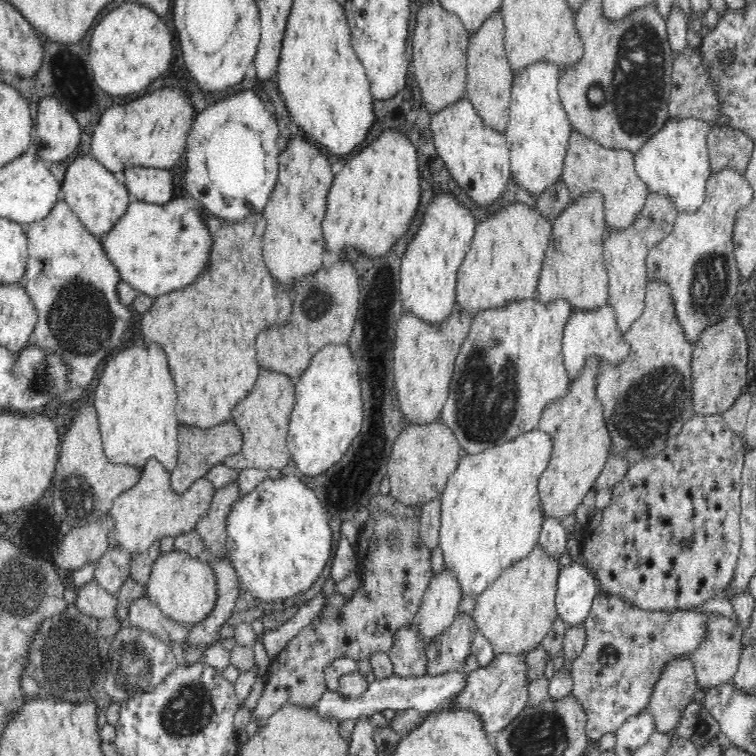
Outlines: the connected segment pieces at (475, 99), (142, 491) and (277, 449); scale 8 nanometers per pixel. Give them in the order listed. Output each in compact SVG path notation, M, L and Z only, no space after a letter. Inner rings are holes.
M495 9L483 20L482 26L472 31L467 39L466 97L476 107L487 126L505 132L510 121L510 92L513 72L505 51L505 26L500 9Z
M148 459L138 482L114 498L110 512L114 525L109 534L109 544L119 544L130 555L140 554L164 536L175 539L178 534L186 534L208 512L214 493L212 483L205 475L196 479L186 492L174 491L166 467L158 459Z
M260 370L258 382L246 400L236 403L231 416L242 433L242 448L234 456L226 458L226 464L240 472L243 469L282 471L291 461L287 449L287 427L295 402L295 380L286 374Z

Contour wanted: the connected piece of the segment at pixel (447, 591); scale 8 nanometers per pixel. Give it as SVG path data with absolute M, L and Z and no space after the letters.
M444 565L444 570L440 574L431 576L425 590L425 598L416 616L417 627L426 648L434 636L442 634L457 620L455 617L461 596L461 583L457 581L457 575L452 567Z

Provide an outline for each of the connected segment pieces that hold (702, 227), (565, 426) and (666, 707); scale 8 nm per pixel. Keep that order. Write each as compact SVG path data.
M727 165L717 171L711 171L707 176L703 202L694 211L678 211L670 234L660 239L649 250L646 265L648 279L654 277L669 283L678 323L681 323L682 329L686 332L686 339L690 340L693 346L704 328L722 318L743 286L733 249L733 230L739 208L746 207L751 202L752 194L753 187L740 169Z
M588 356L584 360L584 366L579 370L579 374L572 380L566 394L562 398L556 398L546 404L536 426L550 435L553 447L551 460L547 464L539 478L539 494L541 497L541 509L543 515L554 518L565 518L575 512L576 508L582 504L584 496L593 489L596 479L610 456L611 440L608 426L606 426L605 415L602 412L602 405L597 396L597 361Z
M690 656L672 658L655 682L648 709L656 718L655 732L674 734L682 710L700 694Z

